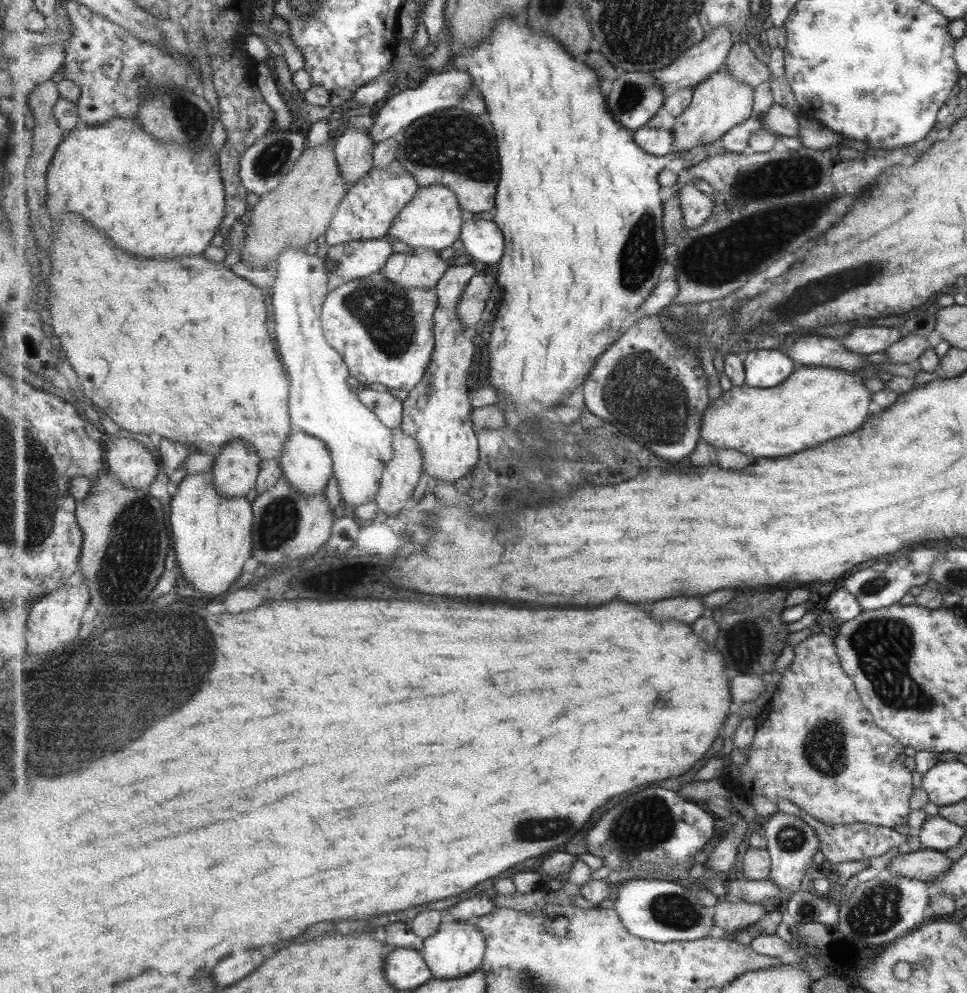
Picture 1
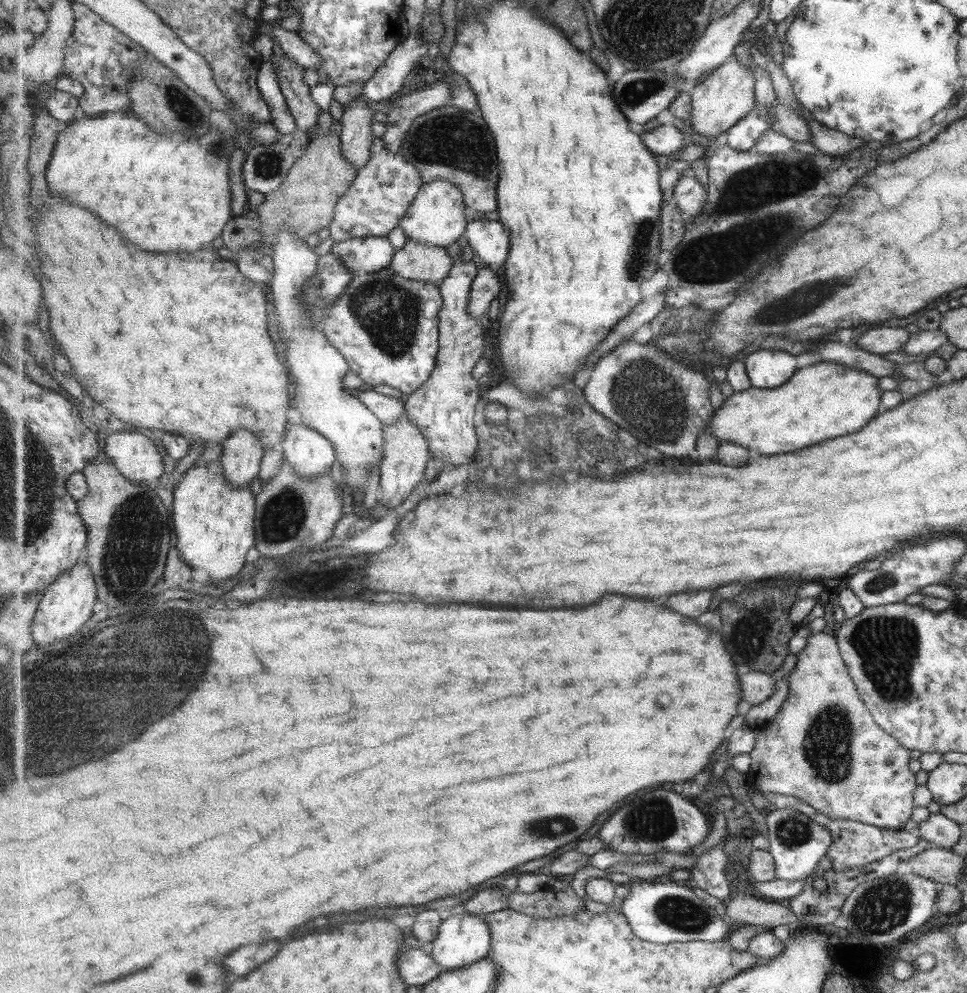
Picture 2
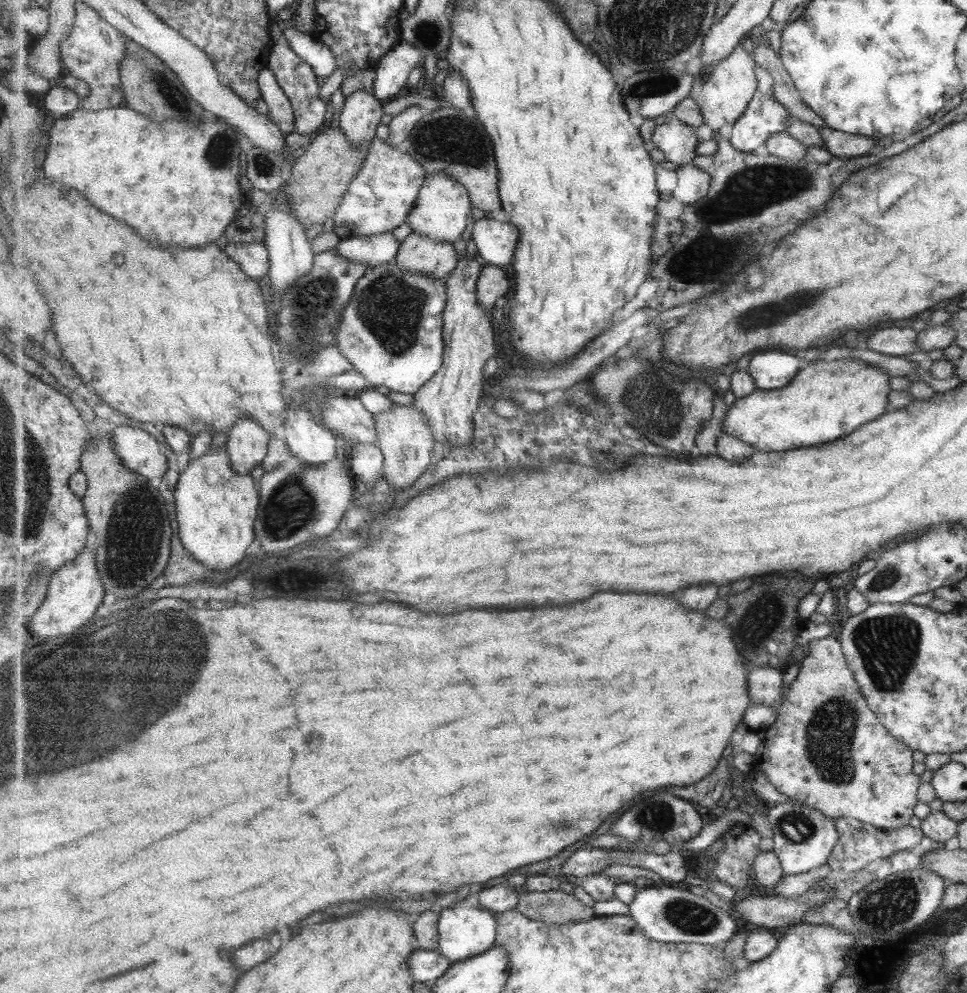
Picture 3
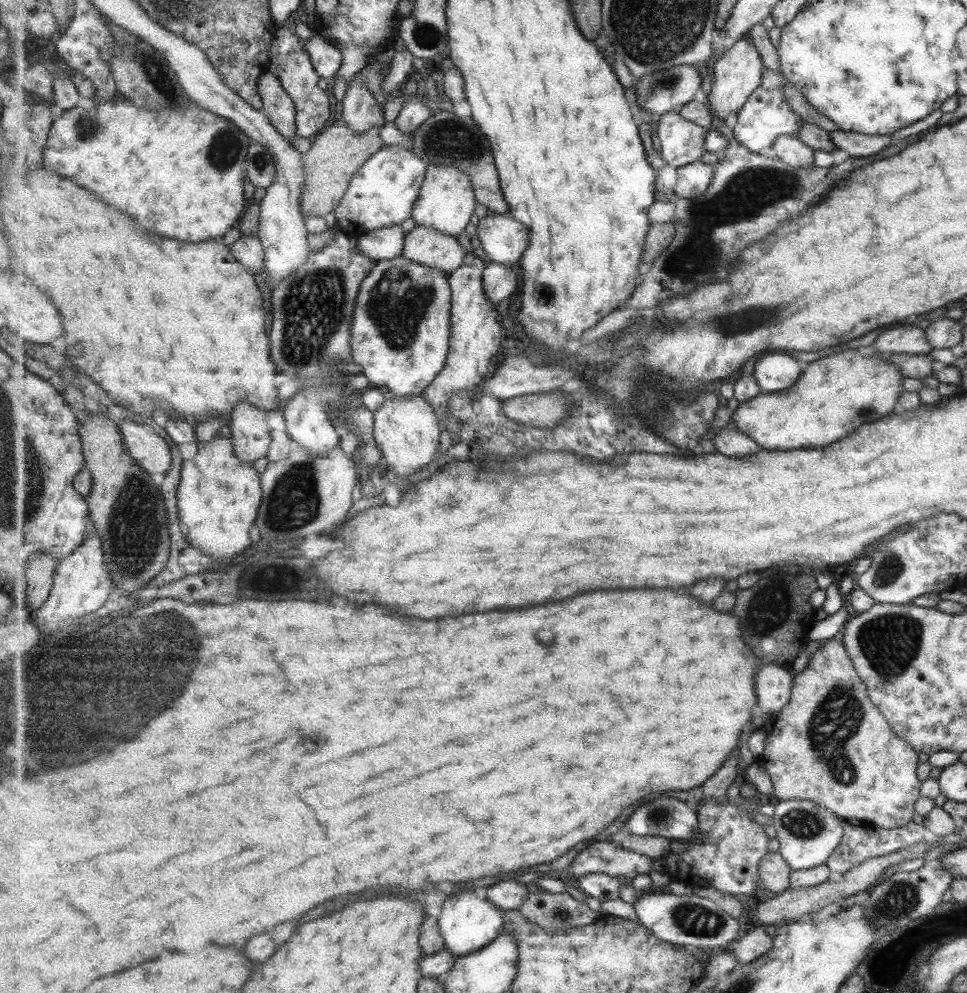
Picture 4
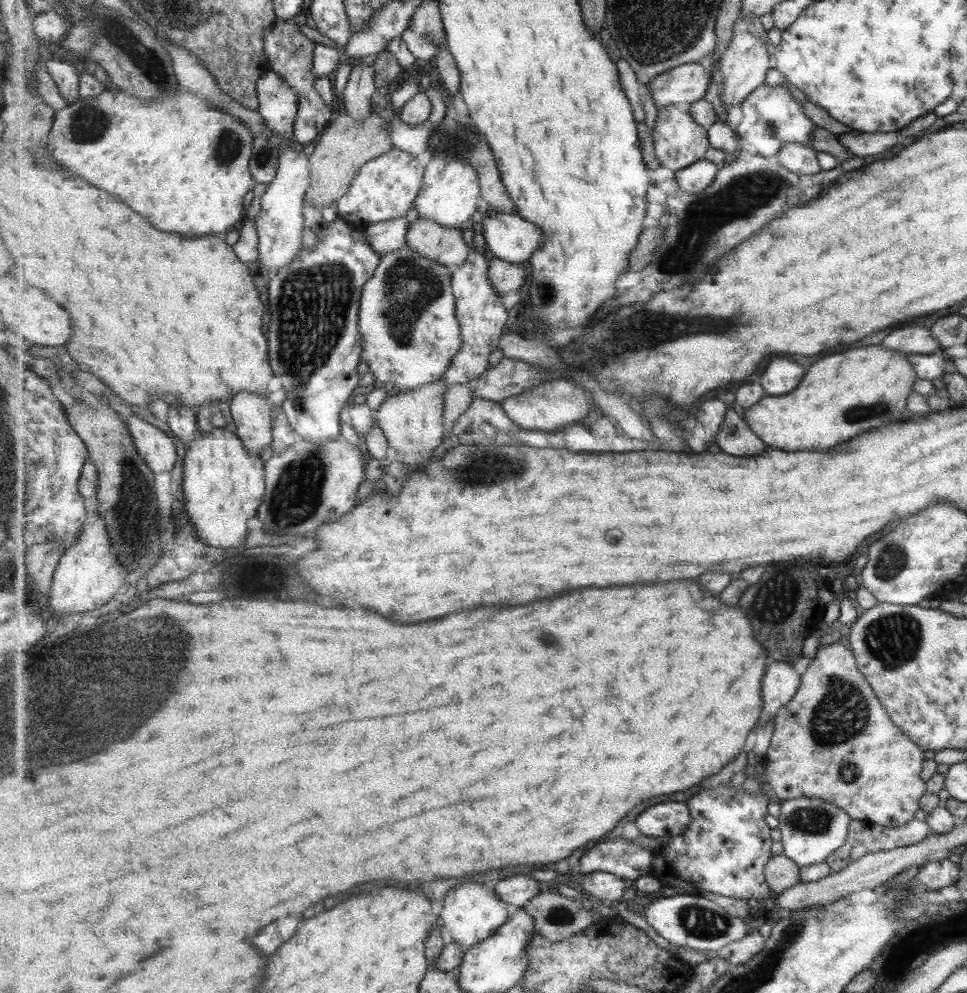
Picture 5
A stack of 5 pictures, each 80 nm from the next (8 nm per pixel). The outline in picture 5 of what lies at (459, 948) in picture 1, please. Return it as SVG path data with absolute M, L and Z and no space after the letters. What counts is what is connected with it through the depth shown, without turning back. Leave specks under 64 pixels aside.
M468 879L461 882L463 884L452 888L444 897L444 906L439 917L444 931L449 929L453 941L466 951L495 936L499 928L510 919L513 910L503 899L499 899L495 890L489 892L487 888L483 888L482 883L468 882Z

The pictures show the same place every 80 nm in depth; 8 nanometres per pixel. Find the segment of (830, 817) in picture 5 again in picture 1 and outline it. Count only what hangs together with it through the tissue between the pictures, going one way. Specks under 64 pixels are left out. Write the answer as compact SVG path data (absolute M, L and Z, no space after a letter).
M779 811L769 817L769 821L764 826L764 832L768 841L766 849L772 856L770 880L781 889L781 894L776 900L780 901L780 905L787 904L802 888L809 868L814 865L813 856L819 852L821 839L818 837L817 830L803 819Z

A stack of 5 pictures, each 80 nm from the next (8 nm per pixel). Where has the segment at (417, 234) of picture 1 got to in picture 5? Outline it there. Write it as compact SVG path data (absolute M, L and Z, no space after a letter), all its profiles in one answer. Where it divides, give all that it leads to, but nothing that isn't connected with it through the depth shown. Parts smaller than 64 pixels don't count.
M447 150L435 152L426 160L426 173L422 189L415 202L415 208L420 218L429 218L447 228L464 228L468 226L477 212L477 202L482 196L479 185L478 169L471 166L462 155Z

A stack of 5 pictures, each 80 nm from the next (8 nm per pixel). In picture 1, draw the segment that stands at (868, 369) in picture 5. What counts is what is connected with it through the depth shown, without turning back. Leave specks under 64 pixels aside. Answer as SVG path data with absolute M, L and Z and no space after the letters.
M798 366L796 371L791 374L787 381L774 389L756 389L755 387L748 386L732 386L730 390L724 392L723 396L717 401L710 402L710 408L707 409L706 416L702 419L702 440L706 440L709 445L715 447L717 450L731 449L742 451L745 454L749 454L752 458L781 458L783 456L791 456L799 452L810 450L818 445L822 445L823 442L828 442L830 439L842 437L853 433L855 429L858 429L861 425L864 425L866 419L870 416L868 413L868 403L872 401L874 394L870 394L865 388L865 380L859 379L859 377L853 377L846 371L839 368L831 368L827 366Z

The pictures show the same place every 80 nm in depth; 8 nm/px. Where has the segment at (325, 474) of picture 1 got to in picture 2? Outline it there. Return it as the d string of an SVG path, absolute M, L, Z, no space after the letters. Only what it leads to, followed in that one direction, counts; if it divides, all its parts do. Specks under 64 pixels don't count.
M289 423L280 448L286 462L301 478L317 478L332 472L338 462L333 443L302 423Z

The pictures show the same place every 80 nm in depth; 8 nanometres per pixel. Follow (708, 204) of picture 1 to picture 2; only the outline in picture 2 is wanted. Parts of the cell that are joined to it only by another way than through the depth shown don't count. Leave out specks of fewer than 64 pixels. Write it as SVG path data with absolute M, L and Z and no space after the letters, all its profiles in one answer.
M688 168L686 172L682 173L673 197L683 213L688 219L691 219L691 217L703 214L709 196L708 192L709 189L703 187L696 175Z

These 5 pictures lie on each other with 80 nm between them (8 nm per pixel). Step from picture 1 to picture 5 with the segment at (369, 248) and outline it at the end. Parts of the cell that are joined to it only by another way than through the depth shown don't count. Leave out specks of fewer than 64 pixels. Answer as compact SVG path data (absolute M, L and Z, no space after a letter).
M396 218L387 222L373 224L366 231L370 245L381 256L387 256L396 250L401 250L407 245L409 222L407 218Z

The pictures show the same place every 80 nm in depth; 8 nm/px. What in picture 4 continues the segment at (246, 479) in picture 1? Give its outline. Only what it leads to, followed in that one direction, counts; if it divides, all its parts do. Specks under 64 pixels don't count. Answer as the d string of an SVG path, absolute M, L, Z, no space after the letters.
M245 401L237 405L237 409L233 411L231 419L232 439L235 444L235 455L239 460L252 463L259 458L265 458L269 448L271 448L271 426L267 420L269 411L261 411L261 409L249 404Z

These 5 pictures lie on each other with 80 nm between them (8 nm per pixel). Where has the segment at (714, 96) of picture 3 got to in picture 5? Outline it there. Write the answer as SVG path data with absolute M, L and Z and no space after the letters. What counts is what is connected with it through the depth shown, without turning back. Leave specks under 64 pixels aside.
M745 27L736 29L733 42L721 56L719 65L719 74L723 77L720 100L725 110L731 106L737 106L737 104L742 105L755 89L766 84L767 73L774 64L772 49L769 49L767 44L769 44L769 40L765 35L755 36Z

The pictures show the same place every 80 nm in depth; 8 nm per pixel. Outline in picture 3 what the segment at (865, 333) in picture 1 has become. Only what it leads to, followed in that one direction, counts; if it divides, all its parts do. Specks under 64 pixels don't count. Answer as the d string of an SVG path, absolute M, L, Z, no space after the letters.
M890 327L876 330L866 338L867 349L891 356L918 351L917 332L911 327Z

